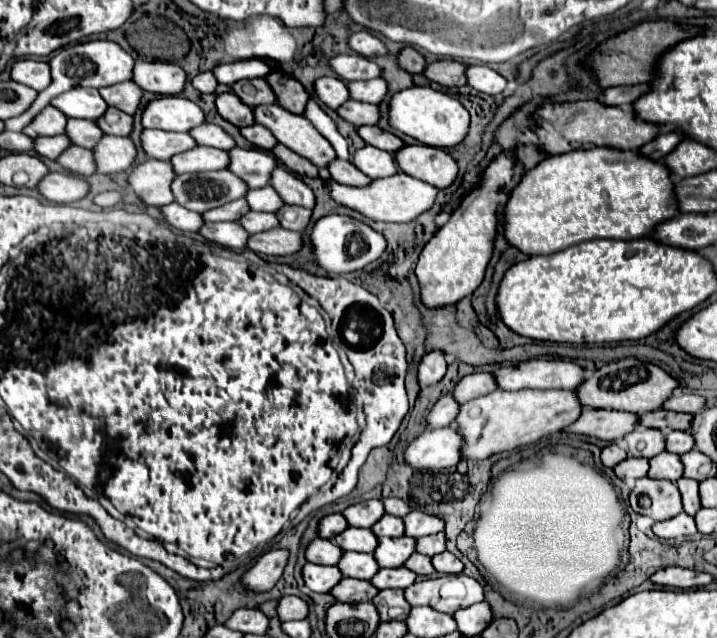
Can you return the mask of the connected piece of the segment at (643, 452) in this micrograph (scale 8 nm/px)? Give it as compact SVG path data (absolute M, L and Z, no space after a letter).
M636 426L626 438L628 444L628 456L644 456L644 458L654 458L656 454L664 452L664 432L662 430L652 430L646 426Z

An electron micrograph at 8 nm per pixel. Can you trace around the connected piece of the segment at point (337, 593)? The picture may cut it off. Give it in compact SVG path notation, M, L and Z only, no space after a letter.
M342 578L330 592L338 602L366 602L372 600L378 590L366 580L356 578Z

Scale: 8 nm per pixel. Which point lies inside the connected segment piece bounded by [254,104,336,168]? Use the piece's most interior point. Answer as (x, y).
(296, 132)

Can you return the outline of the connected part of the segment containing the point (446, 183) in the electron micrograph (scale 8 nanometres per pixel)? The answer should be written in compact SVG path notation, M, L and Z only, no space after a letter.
M424 144L404 146L400 152L396 152L396 162L402 172L440 190L449 187L458 176L458 164L442 148Z

